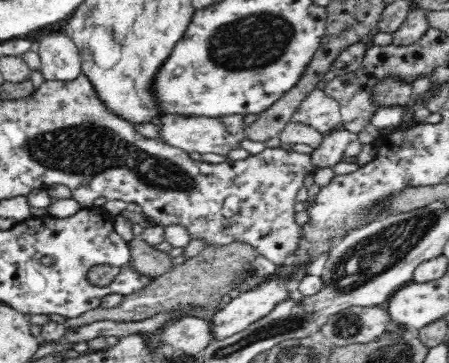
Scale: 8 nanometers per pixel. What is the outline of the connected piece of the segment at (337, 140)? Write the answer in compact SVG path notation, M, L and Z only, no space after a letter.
M345 127L324 134L321 145L311 153L314 167L333 167L339 164L347 145L355 140L355 134Z

